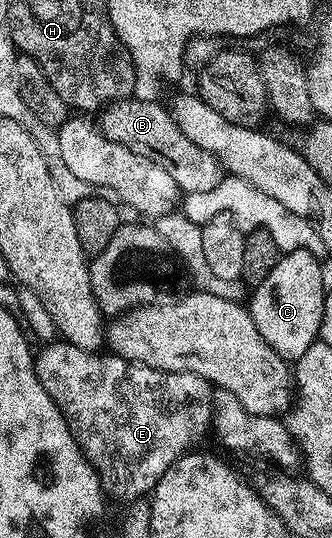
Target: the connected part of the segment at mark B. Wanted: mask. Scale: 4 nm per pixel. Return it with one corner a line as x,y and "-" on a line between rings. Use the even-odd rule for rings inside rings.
127,99
111,106
108,122
102,125
104,134
114,139
114,143
122,143
122,147
134,151
134,155
142,155
142,159
150,159
150,163
158,163
158,167
162,167
162,171
166,171
166,175
170,175
184,193
210,191
210,187
218,187
222,180
220,161
215,154
188,139
176,126
171,112
160,104
159,100

